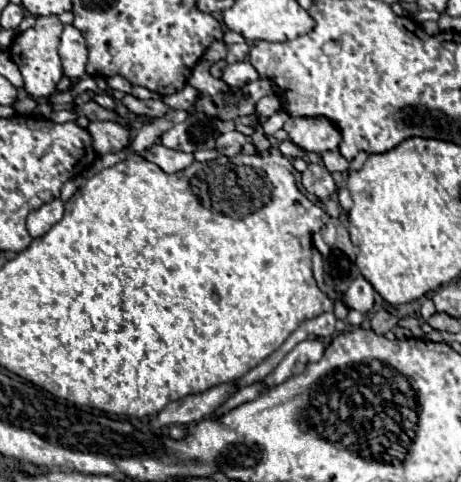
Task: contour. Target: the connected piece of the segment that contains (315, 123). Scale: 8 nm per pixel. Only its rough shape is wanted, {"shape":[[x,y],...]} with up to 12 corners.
{"shape":[[327,118],[285,122],[289,138],[307,152],[333,150],[339,128]]}

